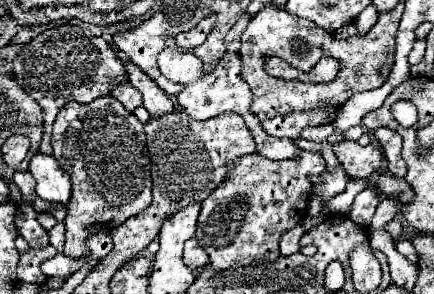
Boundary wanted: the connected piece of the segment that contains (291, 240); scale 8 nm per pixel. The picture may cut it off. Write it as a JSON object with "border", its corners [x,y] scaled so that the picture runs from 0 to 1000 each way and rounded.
{"border":[[[705,735],[687,769],[677,769],[673,782],[650,789],[650,803],[645,803],[645,857],[650,864],[677,864],[677,857],[687,857],[691,850],[687,816],[700,803],[700,789],[714,782],[714,769],[719,769],[719,741]]]}

